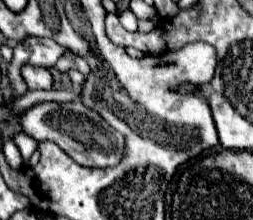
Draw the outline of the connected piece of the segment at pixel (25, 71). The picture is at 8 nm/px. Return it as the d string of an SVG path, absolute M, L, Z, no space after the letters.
M23 65L21 77L23 77L25 85L27 85L31 91L33 91L33 89L51 89L51 85L53 85L51 73L49 73L45 67Z

